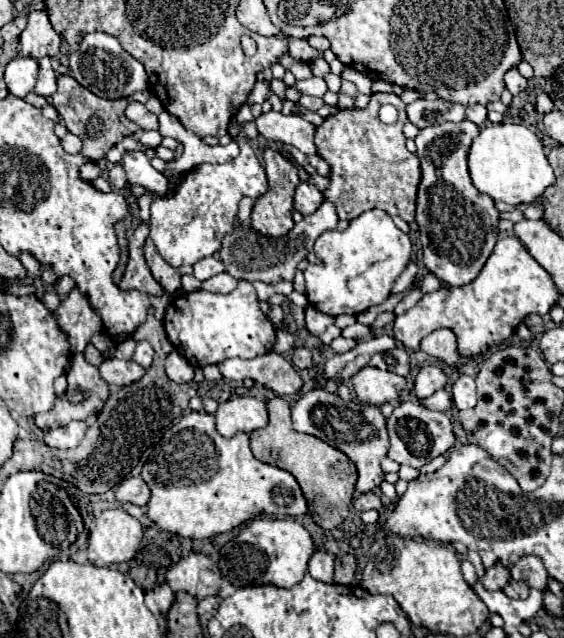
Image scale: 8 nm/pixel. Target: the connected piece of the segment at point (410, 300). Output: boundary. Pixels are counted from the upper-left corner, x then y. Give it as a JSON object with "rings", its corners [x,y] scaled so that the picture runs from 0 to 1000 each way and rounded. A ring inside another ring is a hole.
{"rings":[[[745,453],[732,455],[727,461],[716,466],[702,480],[699,489],[702,494],[715,492],[720,486],[734,481],[748,467],[750,459]]]}

